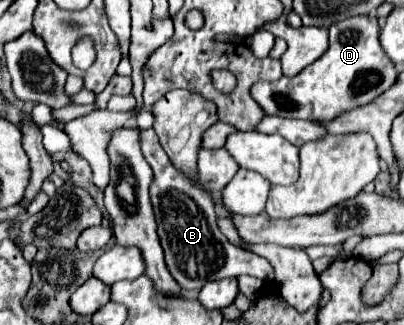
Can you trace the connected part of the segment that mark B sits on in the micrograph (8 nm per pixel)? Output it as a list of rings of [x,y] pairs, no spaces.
[[[153,128],[141,130],[141,150],[155,172],[155,180],[151,184],[151,200],[155,208],[155,218],[159,222],[159,238],[165,252],[165,264],[181,290],[199,292],[205,282],[219,278],[237,278],[243,274],[255,276],[263,282],[271,282],[273,266],[269,264],[269,260],[231,244],[221,234],[215,222],[215,204],[213,200],[209,200],[211,196],[195,188],[179,170],[175,170],[169,156],[161,148]]]

